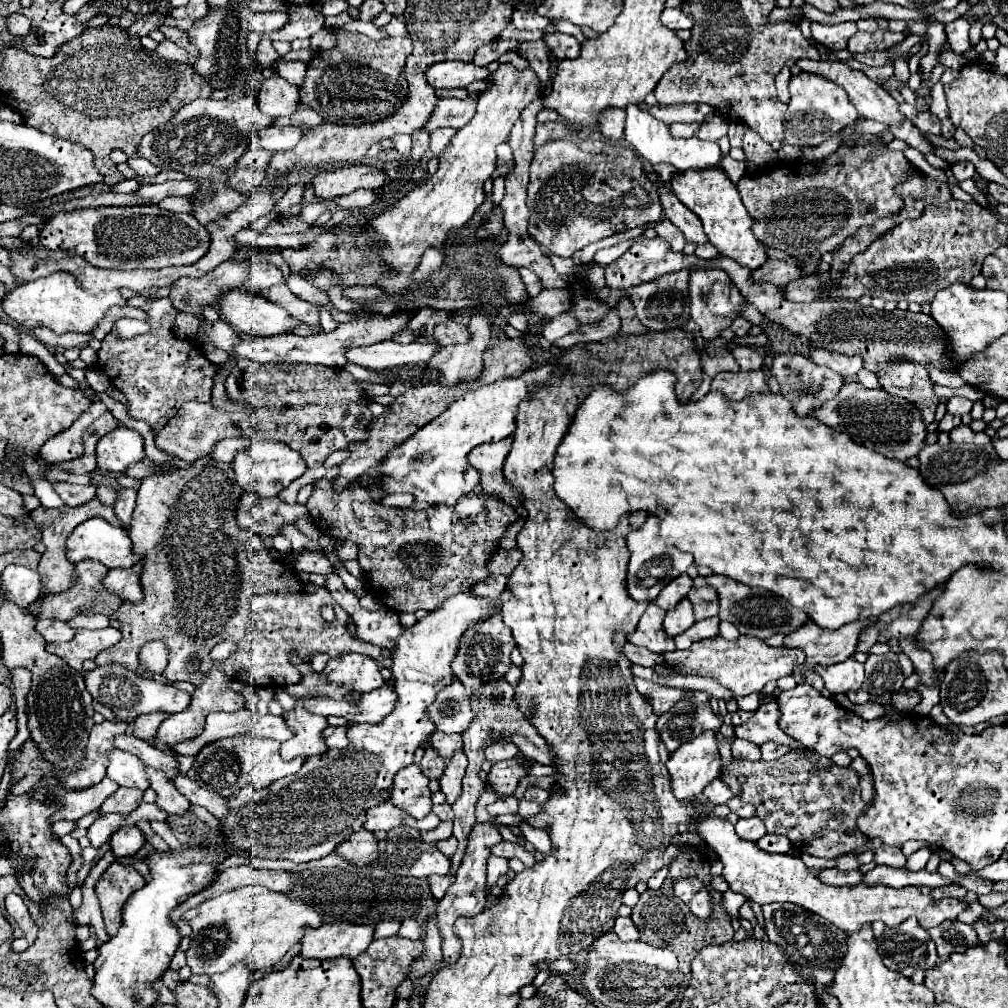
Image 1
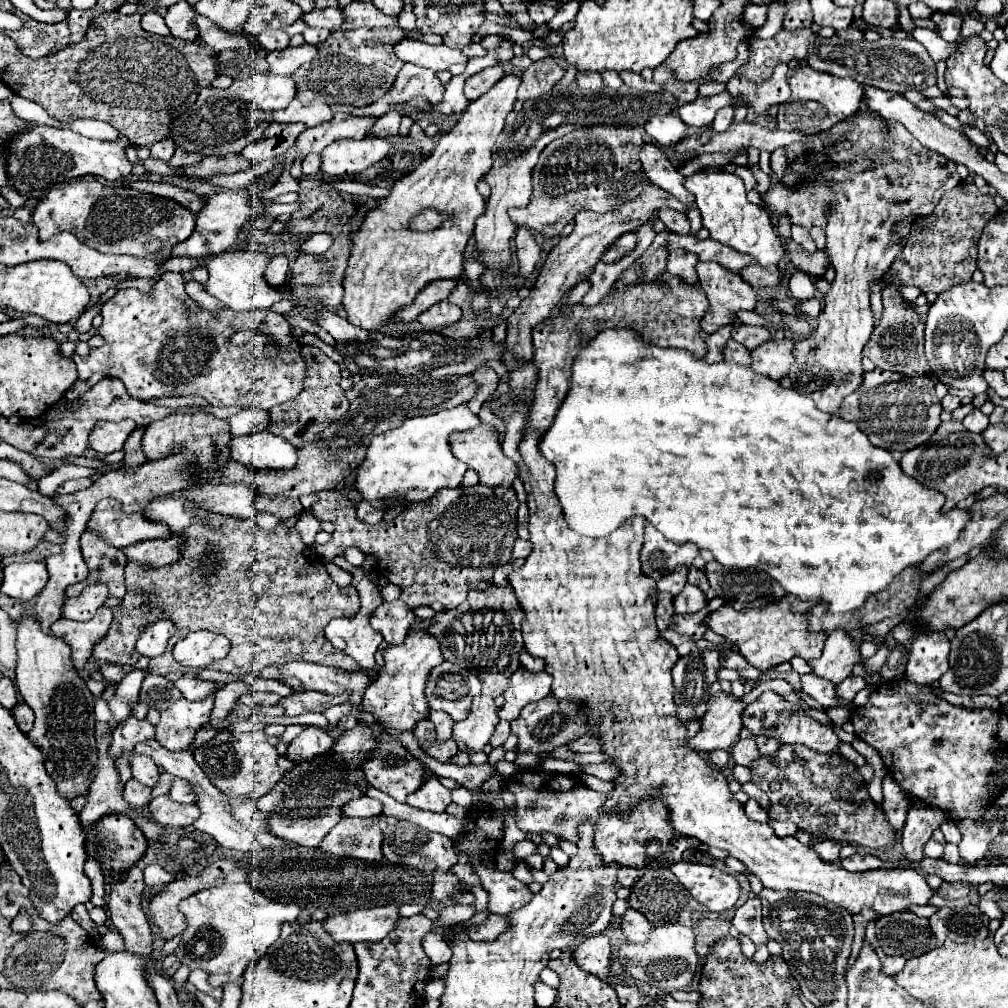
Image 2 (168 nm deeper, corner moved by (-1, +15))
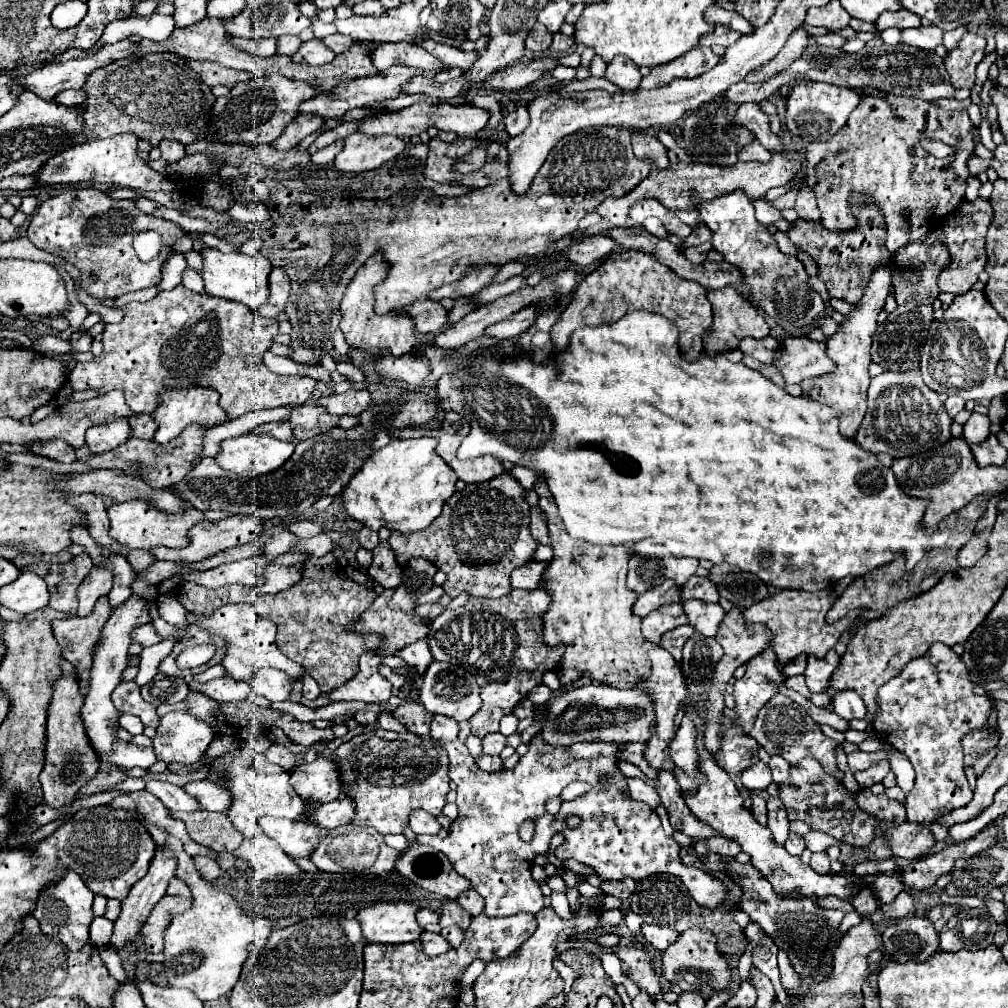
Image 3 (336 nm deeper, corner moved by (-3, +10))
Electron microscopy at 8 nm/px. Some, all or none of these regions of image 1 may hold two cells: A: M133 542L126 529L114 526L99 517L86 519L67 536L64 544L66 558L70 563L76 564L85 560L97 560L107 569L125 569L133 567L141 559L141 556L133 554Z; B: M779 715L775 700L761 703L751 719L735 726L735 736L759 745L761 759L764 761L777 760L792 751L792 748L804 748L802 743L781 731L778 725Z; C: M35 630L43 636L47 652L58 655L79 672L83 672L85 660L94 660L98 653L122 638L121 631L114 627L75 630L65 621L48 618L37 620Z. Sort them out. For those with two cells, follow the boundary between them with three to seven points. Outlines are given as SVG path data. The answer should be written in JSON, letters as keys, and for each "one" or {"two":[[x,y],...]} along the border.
{"A":"one","B":{"two":[[760,746],[766,741],[774,741],[792,747]]},"C":{"two":[[76,630],[71,639],[53,641],[46,644]]}}

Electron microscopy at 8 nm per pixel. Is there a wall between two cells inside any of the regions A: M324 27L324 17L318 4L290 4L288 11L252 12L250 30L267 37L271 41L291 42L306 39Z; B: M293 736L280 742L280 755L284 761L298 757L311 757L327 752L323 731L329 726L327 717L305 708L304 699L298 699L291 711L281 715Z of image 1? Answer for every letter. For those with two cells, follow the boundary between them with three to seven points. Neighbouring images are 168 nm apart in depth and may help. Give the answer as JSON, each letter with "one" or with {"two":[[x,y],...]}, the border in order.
{"A":{"two":[[286,12],[287,21],[278,29],[268,32]]},"B":"one"}

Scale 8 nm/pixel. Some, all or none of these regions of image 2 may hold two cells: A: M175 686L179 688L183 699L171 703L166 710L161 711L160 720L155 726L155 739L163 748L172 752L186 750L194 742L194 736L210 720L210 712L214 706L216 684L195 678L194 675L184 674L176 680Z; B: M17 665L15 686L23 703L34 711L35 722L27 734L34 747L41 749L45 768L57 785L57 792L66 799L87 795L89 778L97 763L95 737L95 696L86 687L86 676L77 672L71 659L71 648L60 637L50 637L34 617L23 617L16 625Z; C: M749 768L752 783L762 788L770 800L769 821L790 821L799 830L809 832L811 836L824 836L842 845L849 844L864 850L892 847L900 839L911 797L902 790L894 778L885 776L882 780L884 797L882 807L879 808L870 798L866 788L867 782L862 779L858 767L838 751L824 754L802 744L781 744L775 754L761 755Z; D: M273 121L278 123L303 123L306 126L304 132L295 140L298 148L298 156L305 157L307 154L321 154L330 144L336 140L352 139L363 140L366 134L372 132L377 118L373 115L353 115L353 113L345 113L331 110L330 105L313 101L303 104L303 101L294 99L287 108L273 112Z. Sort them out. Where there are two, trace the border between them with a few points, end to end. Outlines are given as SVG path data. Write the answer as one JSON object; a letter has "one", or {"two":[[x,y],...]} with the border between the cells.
{"A":{"two":[[214,693],[211,692],[200,700],[189,701],[185,698],[183,699]]},"B":"one","C":{"two":[[882,808],[885,819],[899,832]]},"D":{"two":[[333,112],[330,119],[318,125],[306,127]]}}

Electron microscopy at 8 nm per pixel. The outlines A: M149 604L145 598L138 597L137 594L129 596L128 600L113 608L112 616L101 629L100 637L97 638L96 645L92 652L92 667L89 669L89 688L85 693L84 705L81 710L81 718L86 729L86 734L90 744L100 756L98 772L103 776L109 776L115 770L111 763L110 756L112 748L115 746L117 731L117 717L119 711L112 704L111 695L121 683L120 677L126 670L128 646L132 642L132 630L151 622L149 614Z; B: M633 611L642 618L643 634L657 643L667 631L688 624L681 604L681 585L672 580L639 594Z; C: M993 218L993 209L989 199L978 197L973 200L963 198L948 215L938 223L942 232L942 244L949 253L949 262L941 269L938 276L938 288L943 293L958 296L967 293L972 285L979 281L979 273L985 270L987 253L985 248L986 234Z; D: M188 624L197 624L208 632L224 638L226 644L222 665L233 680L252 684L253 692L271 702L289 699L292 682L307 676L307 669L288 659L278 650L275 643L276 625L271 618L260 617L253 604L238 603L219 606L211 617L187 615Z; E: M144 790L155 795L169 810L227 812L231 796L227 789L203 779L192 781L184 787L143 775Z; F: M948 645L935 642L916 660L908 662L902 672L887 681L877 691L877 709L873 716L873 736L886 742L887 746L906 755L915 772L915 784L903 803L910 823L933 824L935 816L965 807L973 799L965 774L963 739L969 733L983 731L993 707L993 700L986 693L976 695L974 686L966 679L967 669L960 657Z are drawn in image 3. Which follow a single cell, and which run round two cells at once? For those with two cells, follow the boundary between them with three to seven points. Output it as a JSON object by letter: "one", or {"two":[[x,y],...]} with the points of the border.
{"A":"one","B":{"two":[[680,603],[672,602],[660,605],[642,618]]},"C":"one","D":{"two":[[293,680],[279,669],[263,667],[254,675],[251,682]]},"E":{"two":[[183,787],[183,790],[195,800],[200,809]]},"F":"one"}

